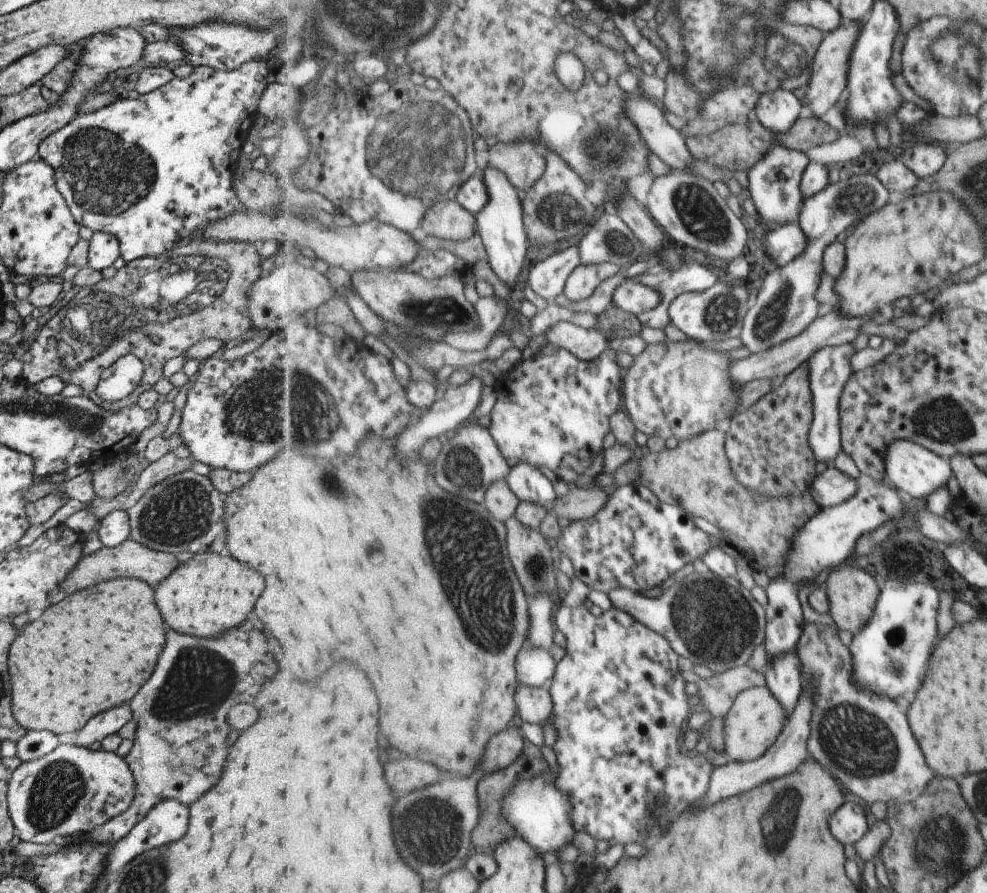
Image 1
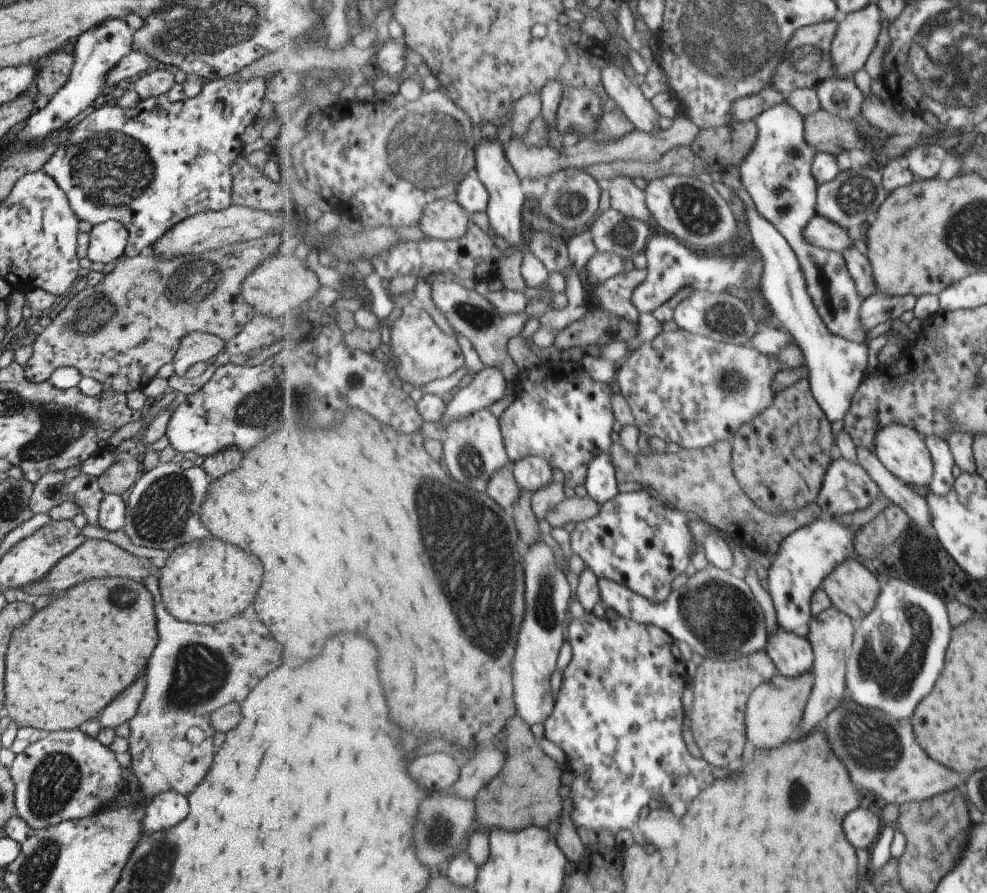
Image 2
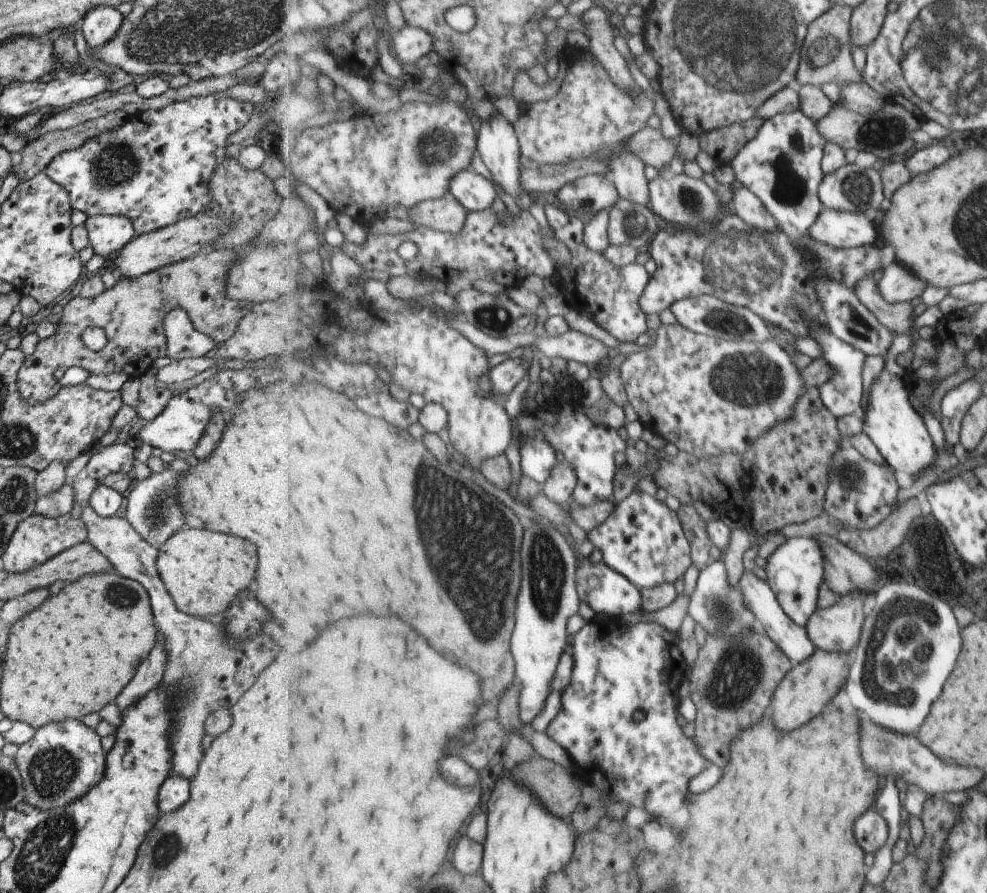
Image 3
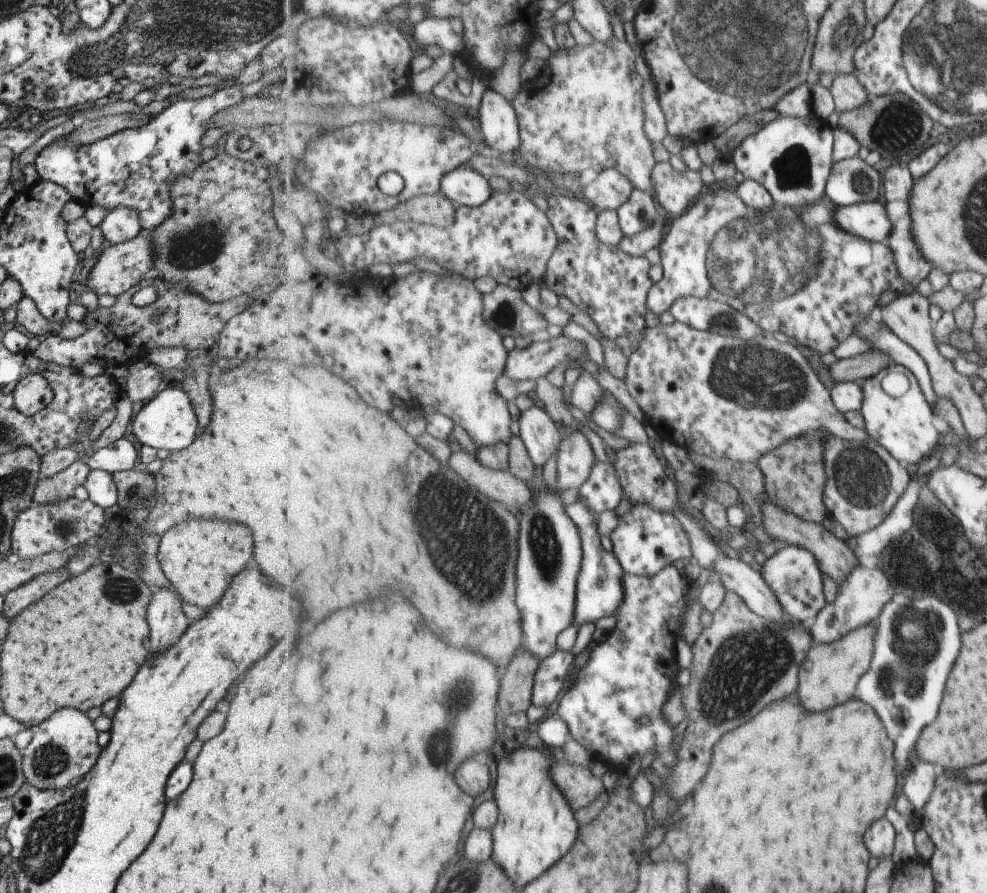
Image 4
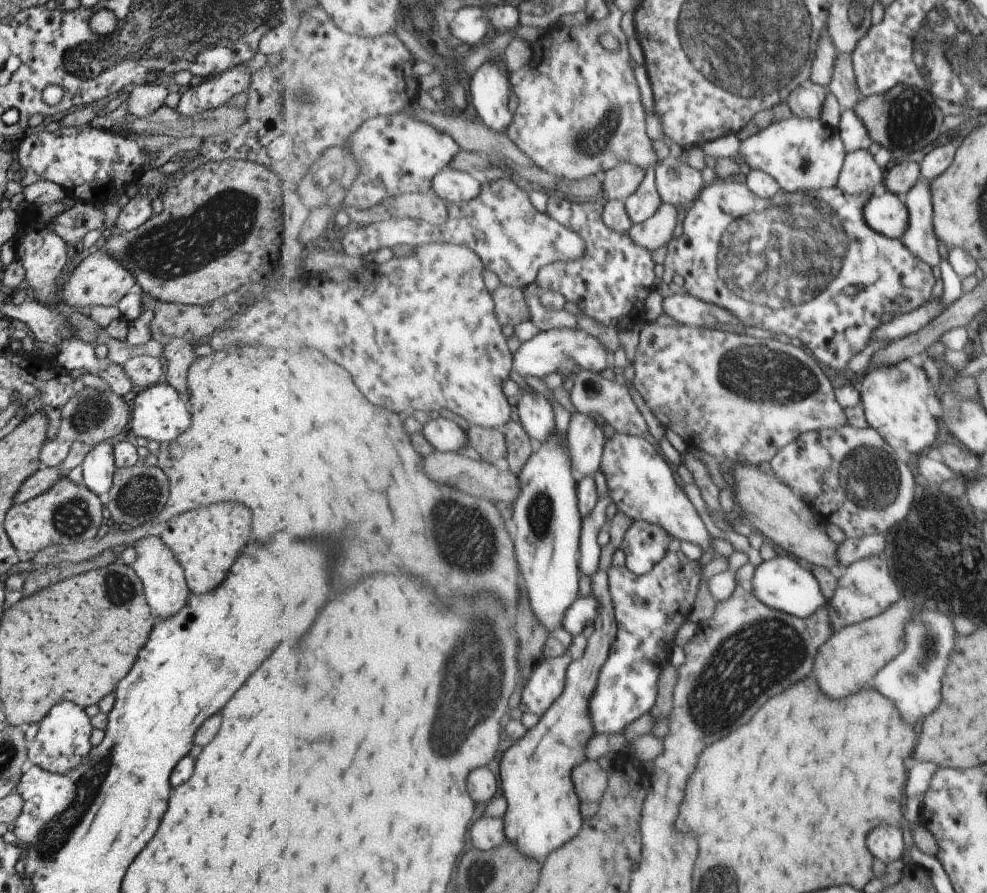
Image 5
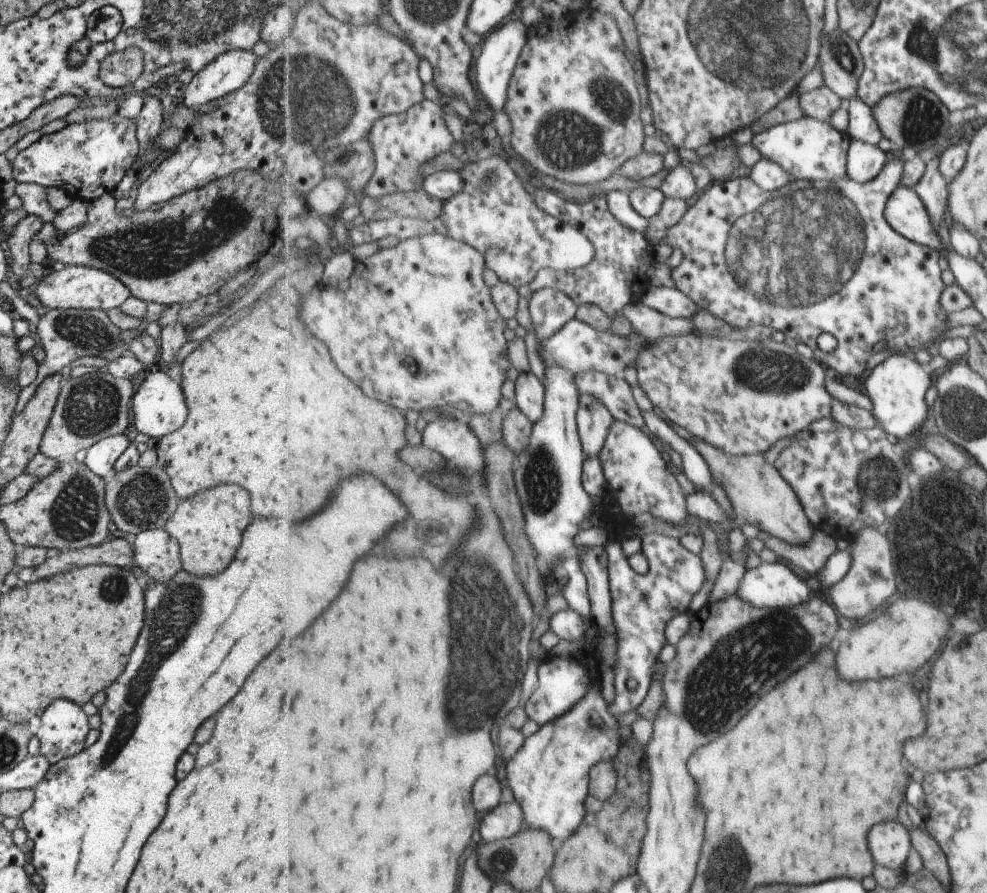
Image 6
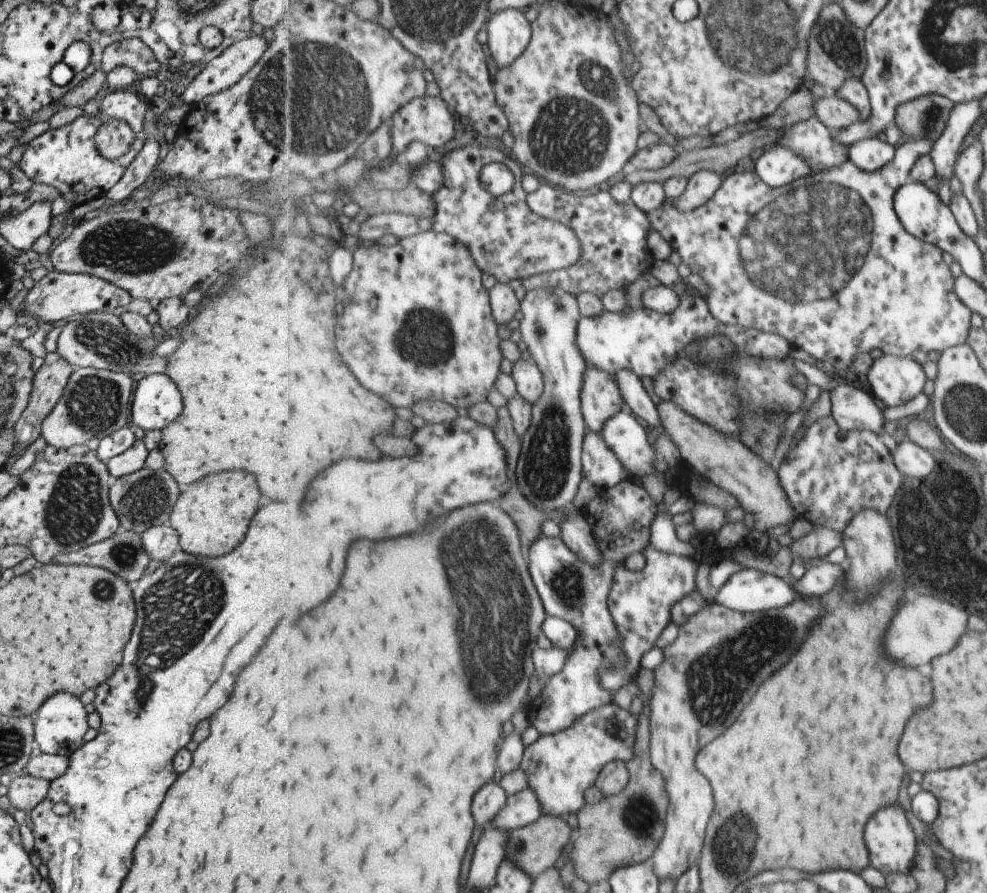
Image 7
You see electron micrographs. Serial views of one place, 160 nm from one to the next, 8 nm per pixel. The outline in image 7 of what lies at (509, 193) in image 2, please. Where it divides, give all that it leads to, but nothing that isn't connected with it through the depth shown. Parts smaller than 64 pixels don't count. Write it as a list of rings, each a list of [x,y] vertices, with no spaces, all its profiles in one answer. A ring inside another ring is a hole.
[[[509,7],[492,15],[487,33],[490,54],[502,69],[512,65],[527,50],[533,37],[533,26],[524,10]]]

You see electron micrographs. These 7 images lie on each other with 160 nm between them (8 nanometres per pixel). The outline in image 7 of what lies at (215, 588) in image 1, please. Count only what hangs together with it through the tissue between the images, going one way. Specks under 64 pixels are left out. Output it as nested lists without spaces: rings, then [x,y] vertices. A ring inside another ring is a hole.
[[[229,470],[205,476],[178,494],[168,524],[178,534],[178,548],[197,556],[219,556],[231,552],[245,536],[249,520],[259,506],[259,490],[245,470]]]

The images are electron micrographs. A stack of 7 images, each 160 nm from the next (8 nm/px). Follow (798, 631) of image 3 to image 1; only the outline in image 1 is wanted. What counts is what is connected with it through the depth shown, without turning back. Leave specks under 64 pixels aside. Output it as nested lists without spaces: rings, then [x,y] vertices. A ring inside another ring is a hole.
[[[787,651],[785,654],[775,657],[770,663],[768,663],[764,671],[766,673],[766,684],[771,689],[771,692],[779,699],[779,702],[785,707],[788,712],[788,718],[790,714],[795,710],[800,696],[804,691],[804,680],[802,674],[804,666],[801,657],[798,652]]]

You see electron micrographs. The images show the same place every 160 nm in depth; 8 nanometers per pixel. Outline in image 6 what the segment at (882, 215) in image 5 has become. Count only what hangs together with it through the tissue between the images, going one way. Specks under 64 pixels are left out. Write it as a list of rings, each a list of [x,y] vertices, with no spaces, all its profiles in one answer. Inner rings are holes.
[[[901,184],[887,203],[886,217],[899,234],[912,241],[938,251],[945,248],[926,202],[914,188]]]

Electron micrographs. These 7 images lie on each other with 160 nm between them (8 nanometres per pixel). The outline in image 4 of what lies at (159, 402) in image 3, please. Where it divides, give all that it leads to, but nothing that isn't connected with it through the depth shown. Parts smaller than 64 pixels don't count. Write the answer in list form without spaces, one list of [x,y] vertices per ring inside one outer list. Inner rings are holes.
[[[145,358],[137,359],[127,366],[124,392],[133,404],[135,402],[145,404],[158,393],[161,380],[162,376],[156,365],[147,362]]]

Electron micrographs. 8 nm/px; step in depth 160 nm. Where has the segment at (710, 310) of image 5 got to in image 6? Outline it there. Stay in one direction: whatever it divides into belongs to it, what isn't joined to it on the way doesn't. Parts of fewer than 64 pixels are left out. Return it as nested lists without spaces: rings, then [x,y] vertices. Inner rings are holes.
[[[652,286],[642,296],[641,302],[673,318],[691,318],[701,309],[676,286]]]

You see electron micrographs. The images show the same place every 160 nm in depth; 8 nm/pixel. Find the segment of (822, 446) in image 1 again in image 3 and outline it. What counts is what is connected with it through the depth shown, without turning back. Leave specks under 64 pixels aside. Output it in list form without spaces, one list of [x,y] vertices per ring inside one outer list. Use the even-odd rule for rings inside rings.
[[[742,186],[734,193],[735,218],[751,222],[763,230],[779,229],[778,220],[769,212],[765,203],[750,188]],[[817,324],[812,325],[813,339],[820,342],[821,350],[824,352],[824,359],[832,364],[836,370],[836,375],[824,385],[820,386],[823,402],[830,408],[835,416],[841,418],[845,415],[861,413],[861,404],[863,404],[863,364],[867,360],[867,355],[848,342],[841,340],[837,335],[824,330]]]

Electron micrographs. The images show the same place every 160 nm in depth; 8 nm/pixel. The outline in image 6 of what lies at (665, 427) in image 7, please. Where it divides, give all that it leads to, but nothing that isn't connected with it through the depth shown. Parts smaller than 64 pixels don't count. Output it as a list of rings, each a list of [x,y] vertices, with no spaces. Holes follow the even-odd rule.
[[[692,437],[692,444],[710,464],[712,475],[728,494],[738,526],[750,524],[769,533],[773,537],[782,538],[794,545],[808,543],[816,530],[808,519],[797,491],[787,482],[779,469],[770,464],[761,454],[741,455],[729,454],[699,437]]]

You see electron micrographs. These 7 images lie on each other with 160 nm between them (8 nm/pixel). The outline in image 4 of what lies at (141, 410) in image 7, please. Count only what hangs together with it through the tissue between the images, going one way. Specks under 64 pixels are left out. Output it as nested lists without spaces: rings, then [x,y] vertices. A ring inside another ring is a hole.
[[[165,387],[143,404],[132,420],[131,433],[141,444],[156,450],[176,451],[191,444],[199,432],[198,422],[187,395],[179,388]]]

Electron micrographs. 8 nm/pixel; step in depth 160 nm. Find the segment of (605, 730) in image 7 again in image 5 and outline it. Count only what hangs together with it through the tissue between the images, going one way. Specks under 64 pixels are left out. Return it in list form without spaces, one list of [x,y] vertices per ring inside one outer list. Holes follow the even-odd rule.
[[[599,569],[597,574],[590,576],[591,594],[598,602],[598,617],[594,623],[594,631],[588,638],[585,654],[570,664],[567,671],[566,690],[557,701],[551,705],[550,710],[540,717],[540,723],[527,734],[511,745],[503,755],[500,762],[500,778],[502,792],[508,800],[508,811],[504,817],[505,832],[508,841],[517,845],[526,855],[544,861],[553,850],[567,844],[575,838],[583,828],[583,816],[579,810],[581,798],[576,790],[572,771],[588,760],[588,745],[595,738],[596,728],[590,711],[591,701],[598,689],[600,670],[609,658],[618,633],[614,602],[610,593],[610,580],[608,571]]]

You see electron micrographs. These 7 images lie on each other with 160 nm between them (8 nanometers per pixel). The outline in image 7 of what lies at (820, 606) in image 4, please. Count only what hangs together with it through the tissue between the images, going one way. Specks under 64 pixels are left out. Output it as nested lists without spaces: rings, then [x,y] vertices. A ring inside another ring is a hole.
[[[744,567],[743,570],[735,572],[731,578],[723,585],[719,592],[714,592],[715,602],[746,613],[757,613],[769,609],[780,609],[798,598],[792,589],[789,578],[781,579],[771,574],[764,574],[759,570]]]

